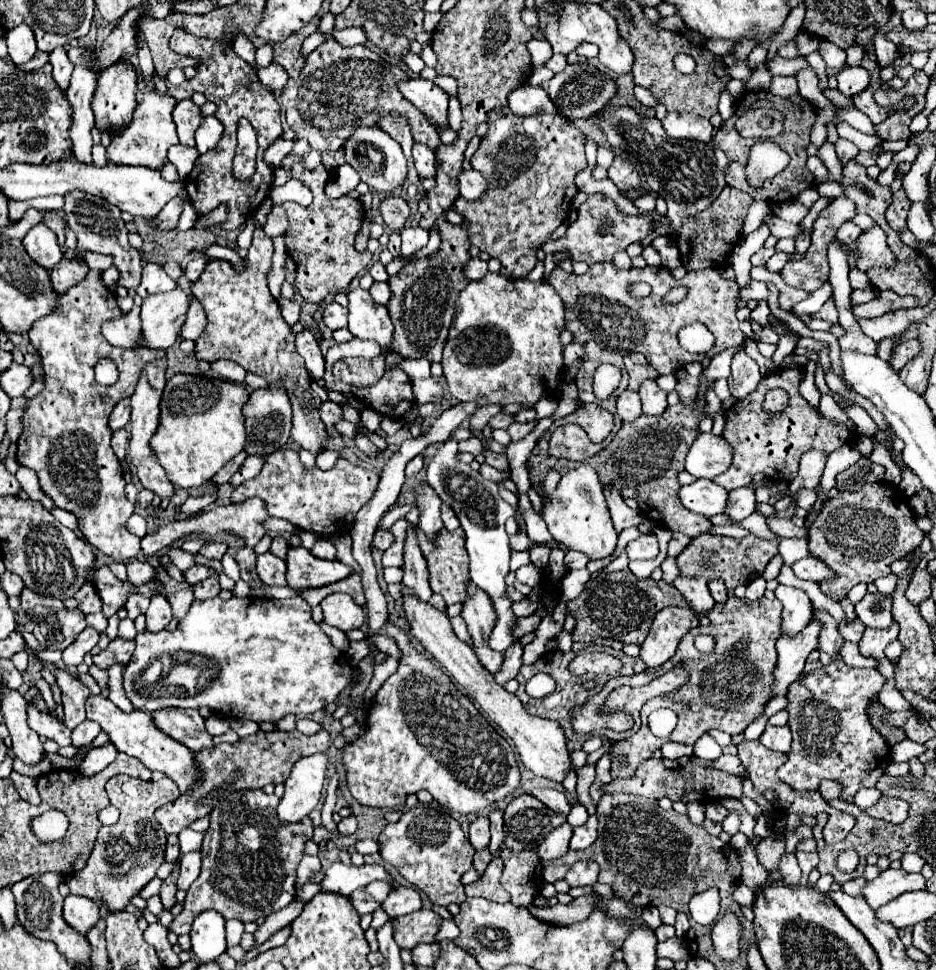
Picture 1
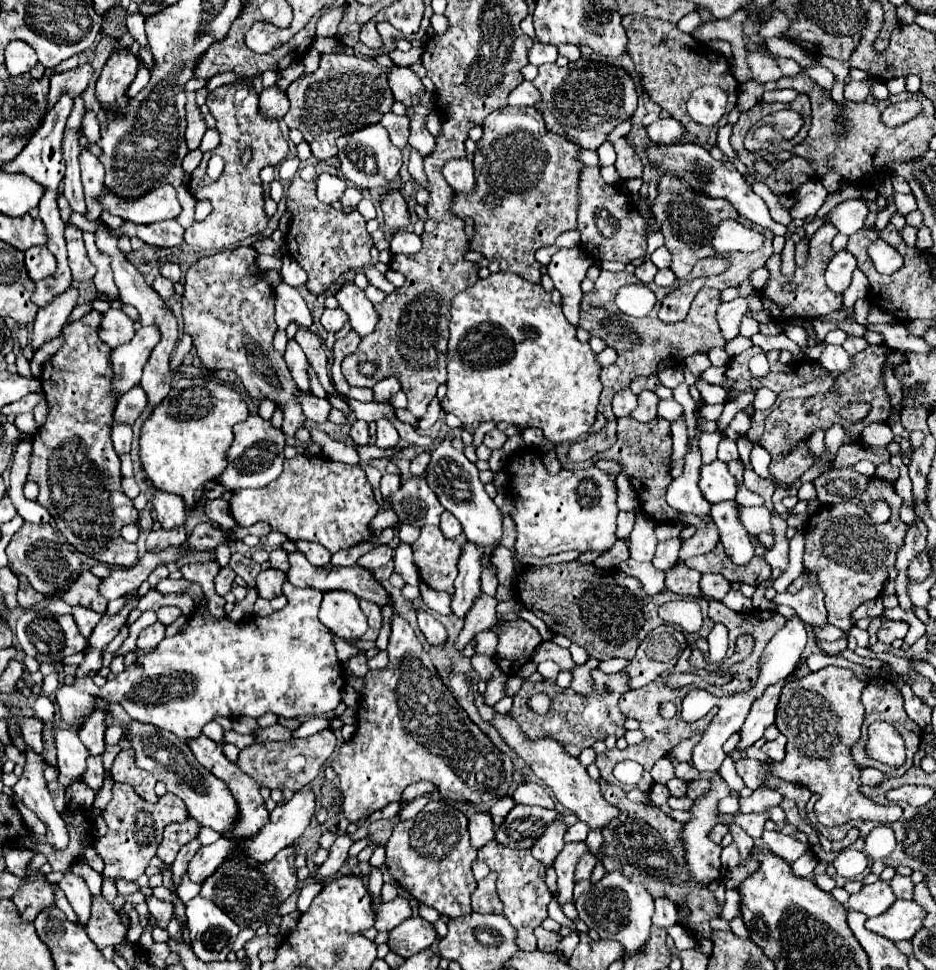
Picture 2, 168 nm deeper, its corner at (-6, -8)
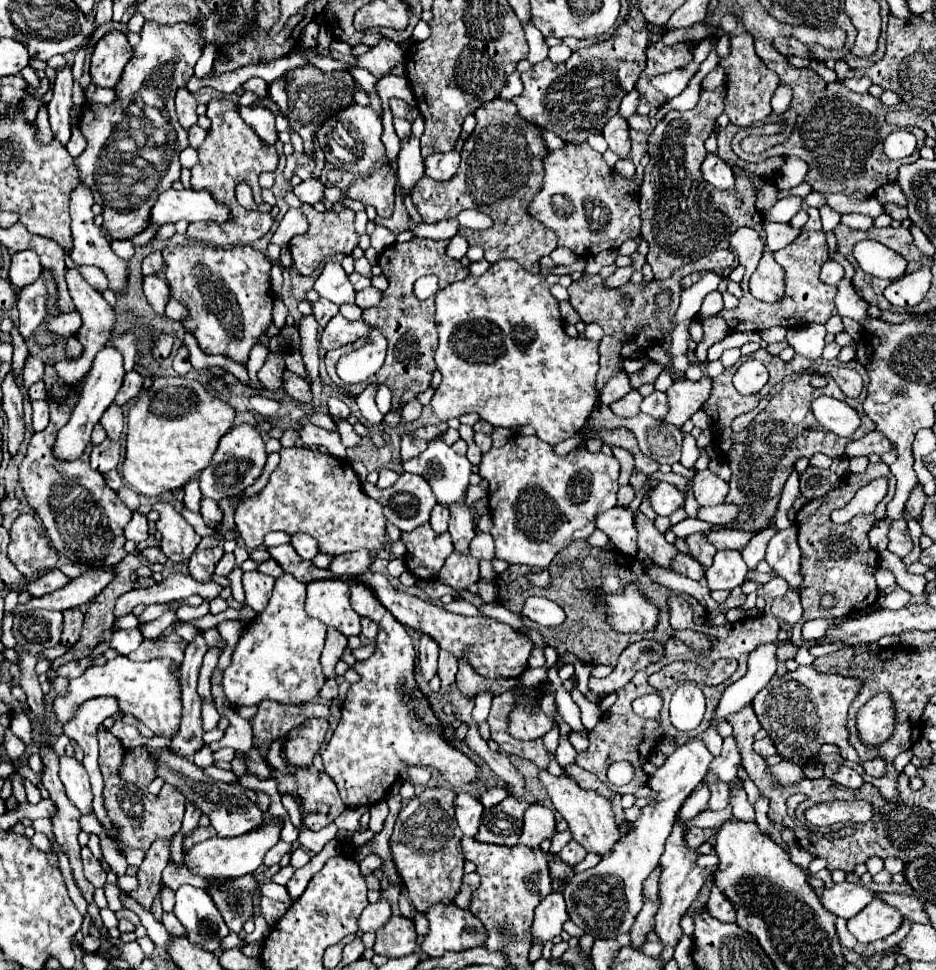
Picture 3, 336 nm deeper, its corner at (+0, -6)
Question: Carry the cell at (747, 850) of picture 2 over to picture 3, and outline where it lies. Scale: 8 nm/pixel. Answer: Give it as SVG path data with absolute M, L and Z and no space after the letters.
M708 773L704 783L708 783L710 787L710 801L708 801L710 809L712 811L724 809L728 805L728 783L720 783L714 773Z

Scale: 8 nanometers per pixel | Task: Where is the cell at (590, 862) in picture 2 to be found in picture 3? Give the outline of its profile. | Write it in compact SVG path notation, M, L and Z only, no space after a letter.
M570 841L562 851L560 851L560 857L562 861L566 861L570 867L574 867L576 863L580 863L584 857L586 857L586 849L578 843L578 841Z

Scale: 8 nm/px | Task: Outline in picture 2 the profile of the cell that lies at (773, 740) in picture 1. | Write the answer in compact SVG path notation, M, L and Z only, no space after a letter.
M778 735L774 741L766 741L762 751L772 759L772 761L782 761L784 755L786 755L786 737L784 735Z

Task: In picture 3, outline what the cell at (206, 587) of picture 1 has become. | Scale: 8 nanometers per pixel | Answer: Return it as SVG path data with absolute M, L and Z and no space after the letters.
M226 553L226 555L218 561L218 565L216 565L216 573L218 573L218 575L228 575L232 569L234 569L234 555L232 555L232 553Z

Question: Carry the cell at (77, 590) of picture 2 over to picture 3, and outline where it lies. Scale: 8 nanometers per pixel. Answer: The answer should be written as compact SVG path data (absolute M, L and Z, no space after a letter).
M50 569L50 571L46 571L44 575L28 581L26 591L28 591L32 597L40 597L40 595L44 595L44 593L52 593L52 591L60 589L60 585L66 585L68 581L70 581L70 579L68 579L62 571Z

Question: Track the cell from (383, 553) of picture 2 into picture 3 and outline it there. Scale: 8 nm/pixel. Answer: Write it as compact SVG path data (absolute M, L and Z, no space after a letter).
M360 549L360 551L352 551L340 557L334 557L332 563L328 565L328 571L332 571L336 579L344 579L350 575L360 575L362 571L368 571L370 563L372 563L370 553L366 549Z

